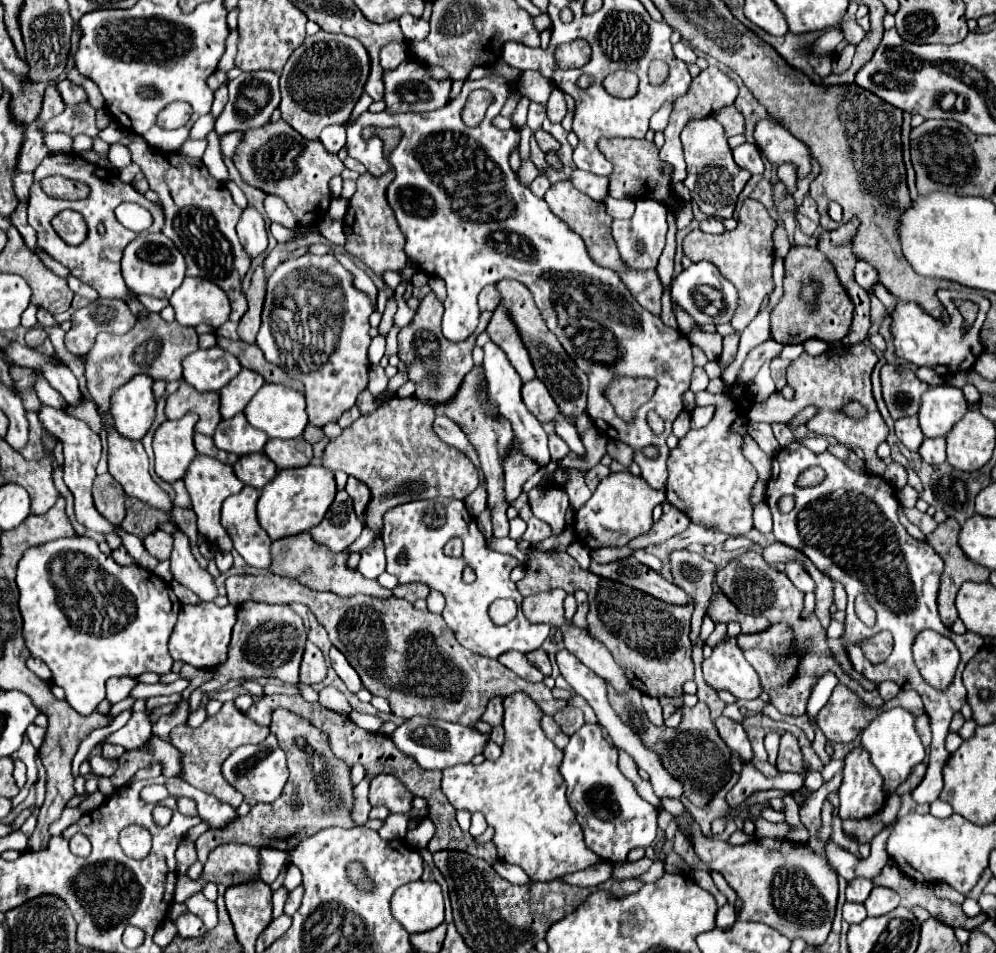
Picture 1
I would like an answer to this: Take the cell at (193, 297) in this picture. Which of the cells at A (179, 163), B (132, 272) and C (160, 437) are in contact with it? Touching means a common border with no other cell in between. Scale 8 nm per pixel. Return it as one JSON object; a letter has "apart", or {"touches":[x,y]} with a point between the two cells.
{"A":{"touches":[219,286]},"B":{"touches":[177,287]},"C":"apart"}

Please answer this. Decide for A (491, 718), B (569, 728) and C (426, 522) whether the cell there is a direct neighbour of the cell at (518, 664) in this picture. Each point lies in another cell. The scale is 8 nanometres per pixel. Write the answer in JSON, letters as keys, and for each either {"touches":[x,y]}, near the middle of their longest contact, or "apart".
{"A":"apart","B":"apart","C":{"touches":[511,651]}}

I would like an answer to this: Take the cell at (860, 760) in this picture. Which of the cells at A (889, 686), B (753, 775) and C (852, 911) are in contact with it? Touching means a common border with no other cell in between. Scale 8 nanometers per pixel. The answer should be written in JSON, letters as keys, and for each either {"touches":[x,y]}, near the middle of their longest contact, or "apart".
{"A":"apart","B":"apart","C":"apart"}

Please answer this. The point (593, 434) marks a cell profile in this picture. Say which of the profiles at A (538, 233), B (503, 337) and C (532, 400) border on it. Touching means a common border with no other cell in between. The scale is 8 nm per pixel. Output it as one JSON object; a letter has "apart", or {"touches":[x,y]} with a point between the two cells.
{"A":{"touches":[601,430]},"B":"apart","C":"apart"}

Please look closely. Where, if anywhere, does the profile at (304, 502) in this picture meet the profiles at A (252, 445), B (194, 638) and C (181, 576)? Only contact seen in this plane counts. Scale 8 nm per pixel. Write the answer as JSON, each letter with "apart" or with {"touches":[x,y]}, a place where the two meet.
{"A":"apart","B":"apart","C":"apart"}

